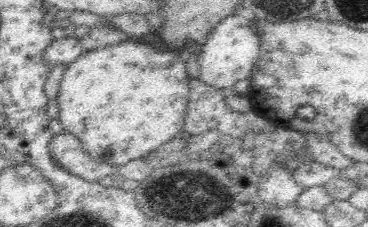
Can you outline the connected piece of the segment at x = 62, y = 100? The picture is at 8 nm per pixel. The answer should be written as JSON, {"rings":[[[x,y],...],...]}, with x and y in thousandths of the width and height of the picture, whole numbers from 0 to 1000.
{"rings":[[[334,181],[277,216],[228,229],[179,286],[155,414],[160,542],[179,586],[207,604],[245,700],[310,731],[334,731],[391,696],[454,630],[500,564],[511,485],[516,339],[505,313],[429,313],[467,269],[462,242],[435,242],[413,198],[375,181]]]}

